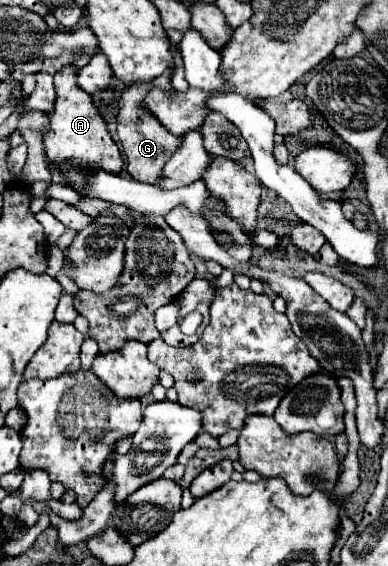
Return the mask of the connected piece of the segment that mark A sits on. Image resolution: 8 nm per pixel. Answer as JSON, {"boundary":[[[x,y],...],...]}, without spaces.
{"boundary":[[[65,65],[61,71],[55,73],[55,91],[57,101],[55,109],[51,111],[51,129],[45,133],[45,153],[51,161],[63,161],[69,159],[79,169],[97,165],[109,173],[119,173],[123,167],[123,157],[119,153],[119,147],[109,135],[107,121],[103,119],[103,113],[99,105],[95,105],[93,97],[89,93],[83,93],[75,81],[75,73],[79,73],[79,67]]]}

